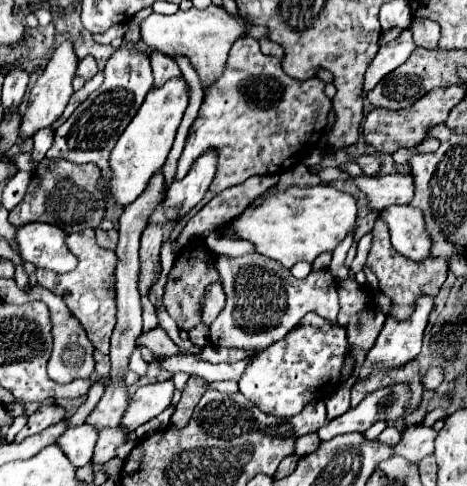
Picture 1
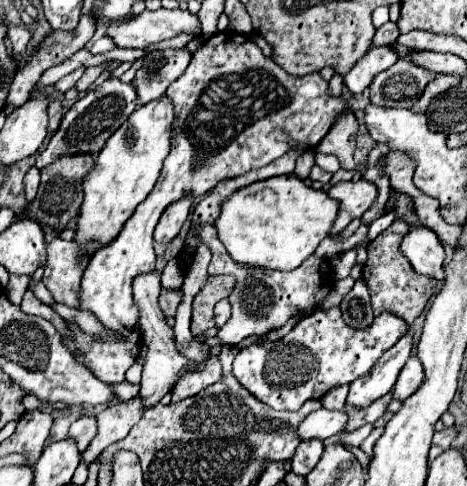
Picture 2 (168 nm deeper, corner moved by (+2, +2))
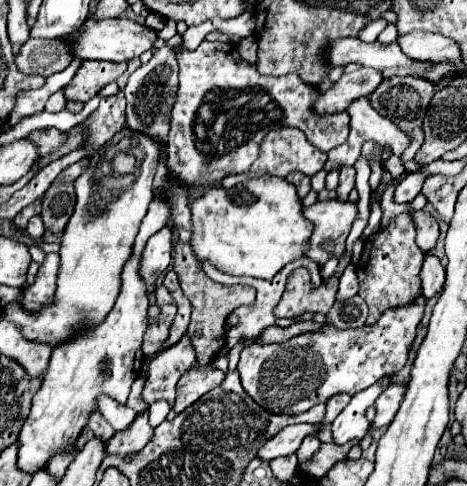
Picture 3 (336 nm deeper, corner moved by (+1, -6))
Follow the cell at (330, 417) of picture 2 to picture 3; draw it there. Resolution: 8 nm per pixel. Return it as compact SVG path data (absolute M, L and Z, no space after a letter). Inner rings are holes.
M322 422L320 424L296 424L296 426L288 426L284 430L280 430L274 438L270 438L260 450L258 450L258 458L262 460L274 460L278 456L288 456L288 454L296 454L296 450L300 448L302 440L306 436L316 436L322 430Z

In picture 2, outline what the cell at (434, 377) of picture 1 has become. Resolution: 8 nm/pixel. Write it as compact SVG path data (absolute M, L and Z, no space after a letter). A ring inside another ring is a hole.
M411 356L407 360L407 364L403 366L403 370L399 372L399 378L391 390L393 398L405 400L407 396L411 396L411 392L415 392L415 388L419 388L421 382L423 382L423 366L419 364L419 360L415 356Z

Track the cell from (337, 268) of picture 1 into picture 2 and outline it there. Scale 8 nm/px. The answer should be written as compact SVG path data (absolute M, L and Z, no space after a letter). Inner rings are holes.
M349 180L331 186L327 194L339 202L339 212L331 228L331 236L335 236L343 232L353 218L361 218L361 214L369 210L377 196L377 188L367 180Z

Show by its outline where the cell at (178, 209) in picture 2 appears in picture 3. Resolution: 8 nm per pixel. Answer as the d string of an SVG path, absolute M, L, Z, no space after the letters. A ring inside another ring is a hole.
M162 228L148 240L142 254L140 274L148 284L148 292L154 290L154 282L158 274L168 268L172 258L170 254L172 254L172 228Z

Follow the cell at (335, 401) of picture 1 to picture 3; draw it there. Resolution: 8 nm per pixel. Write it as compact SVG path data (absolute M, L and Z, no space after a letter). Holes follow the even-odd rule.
M344 394L332 396L332 400L326 402L326 418L324 418L324 422L330 424L332 420L336 420L336 416L346 408L348 402L350 402L350 396L344 396Z

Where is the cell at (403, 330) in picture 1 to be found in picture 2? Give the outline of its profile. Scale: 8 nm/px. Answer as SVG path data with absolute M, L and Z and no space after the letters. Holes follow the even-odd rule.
M409 330L407 336L403 336L403 340L395 344L395 348L389 348L389 352L383 354L383 358L379 358L379 364L375 364L371 376L363 376L361 380L355 380L355 384L351 384L347 396L349 406L365 408L393 388L395 376L399 376L403 364L409 360L411 342L413 342L411 336L413 332Z

